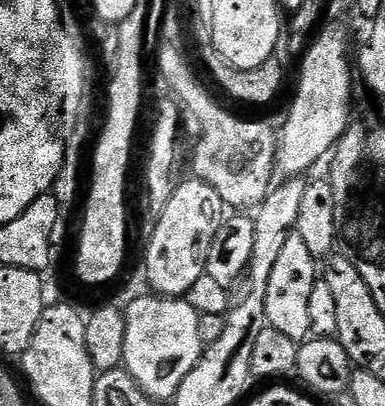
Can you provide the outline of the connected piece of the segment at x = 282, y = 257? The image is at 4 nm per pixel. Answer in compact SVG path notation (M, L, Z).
M293 232L281 248L277 264L269 275L269 288L265 292L268 327L289 336L289 340L293 340L297 344L308 341L311 334L309 296L313 296L313 288L317 281L315 266L317 266L317 260L313 256L313 252L309 252L305 240L301 240L298 232Z

